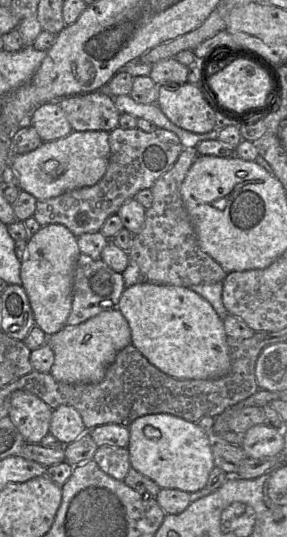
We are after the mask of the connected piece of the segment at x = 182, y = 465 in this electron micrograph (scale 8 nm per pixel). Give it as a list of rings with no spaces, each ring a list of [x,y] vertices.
[[[167,413],[148,414],[135,419],[129,426],[128,451],[130,468],[153,480],[160,488],[174,488],[195,492],[206,486],[210,472],[215,467],[212,455],[213,437],[204,432],[197,422],[187,421]]]

